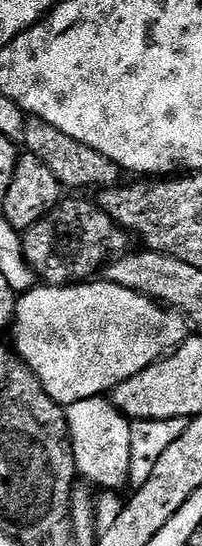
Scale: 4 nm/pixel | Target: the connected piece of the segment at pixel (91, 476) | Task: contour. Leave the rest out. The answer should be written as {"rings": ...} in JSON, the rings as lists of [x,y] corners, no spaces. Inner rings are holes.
{"rings":[[[105,396],[80,399],[65,406],[70,442],[74,448],[74,467],[90,481],[99,481],[106,489],[118,489],[128,481],[128,455],[132,455],[129,417]]]}

